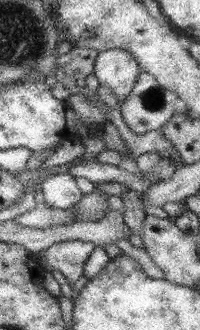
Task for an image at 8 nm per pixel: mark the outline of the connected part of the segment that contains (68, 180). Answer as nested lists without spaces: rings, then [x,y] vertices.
[[[67,172],[45,178],[41,192],[44,203],[53,209],[69,209],[80,197],[74,177]]]

